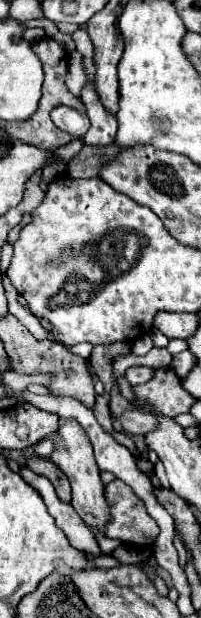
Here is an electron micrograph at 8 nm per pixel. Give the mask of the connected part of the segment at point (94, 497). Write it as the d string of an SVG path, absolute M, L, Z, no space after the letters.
M68 419L60 423L56 433L50 435L50 441L54 443L54 451L50 453L50 461L56 463L64 475L70 479L72 485L72 507L76 513L84 519L86 525L94 525L98 529L104 529L104 523L108 521L108 505L104 501L104 483L100 481L100 469L92 455L92 445L88 443L88 435L84 435L84 429L76 419Z

